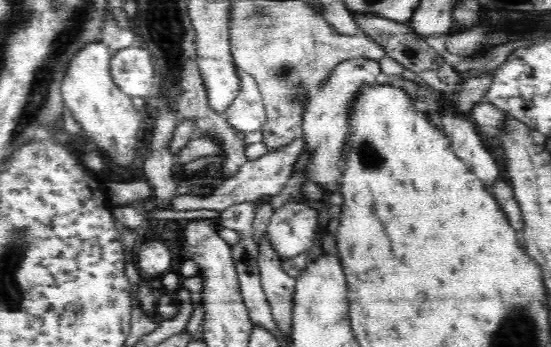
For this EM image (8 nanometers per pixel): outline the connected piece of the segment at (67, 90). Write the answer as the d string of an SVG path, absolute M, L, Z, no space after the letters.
M100 41L88 45L71 59L63 78L61 95L74 120L84 128L86 134L96 142L98 148L106 150L106 156L118 166L130 166L136 154L138 132L142 126L142 113L132 106L132 97L122 92L111 75L110 50Z

